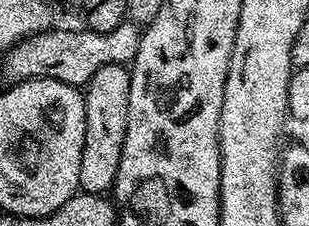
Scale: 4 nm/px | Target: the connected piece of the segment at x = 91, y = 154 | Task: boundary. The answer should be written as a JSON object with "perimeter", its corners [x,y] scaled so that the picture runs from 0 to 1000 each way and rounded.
{"perimeter":[[[401,279],[340,283],[301,319],[275,385],[275,655],[262,673],[256,832],[272,858],[343,863],[379,796],[392,655],[405,655],[405,566],[417,566],[421,305]]]}

